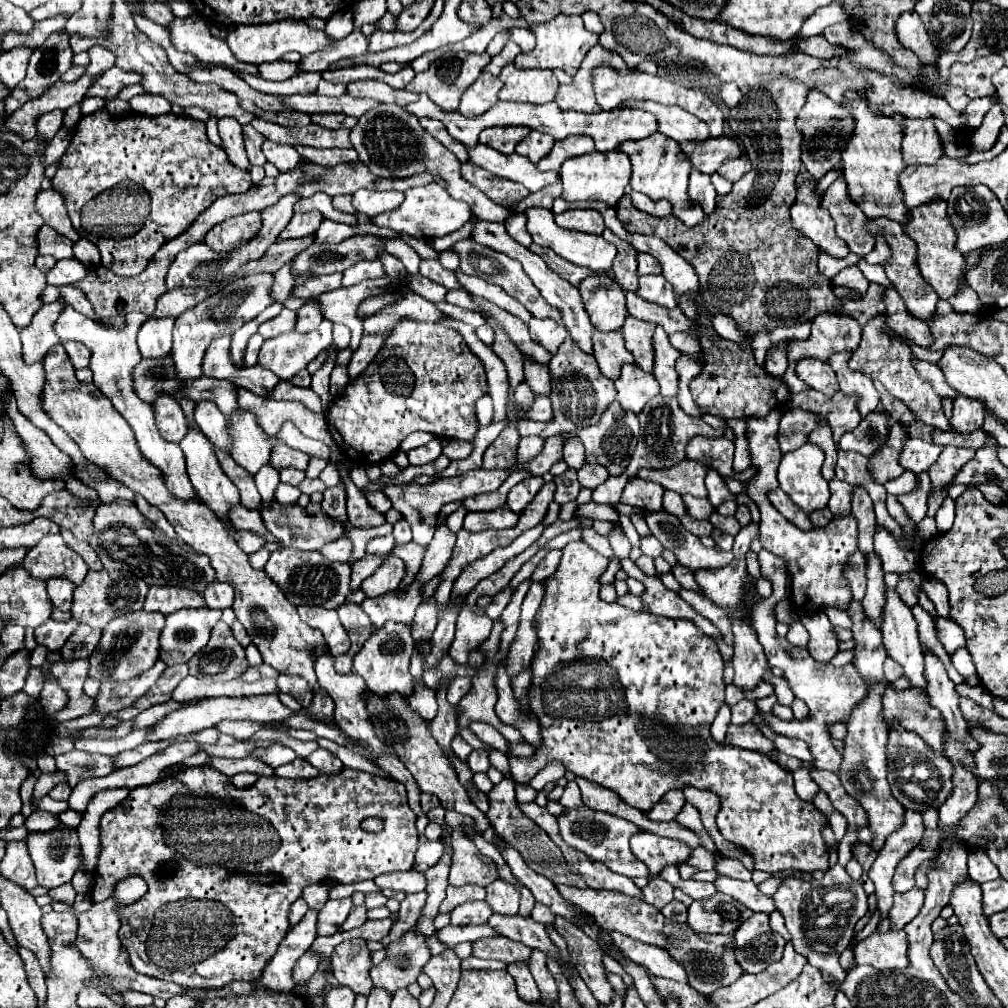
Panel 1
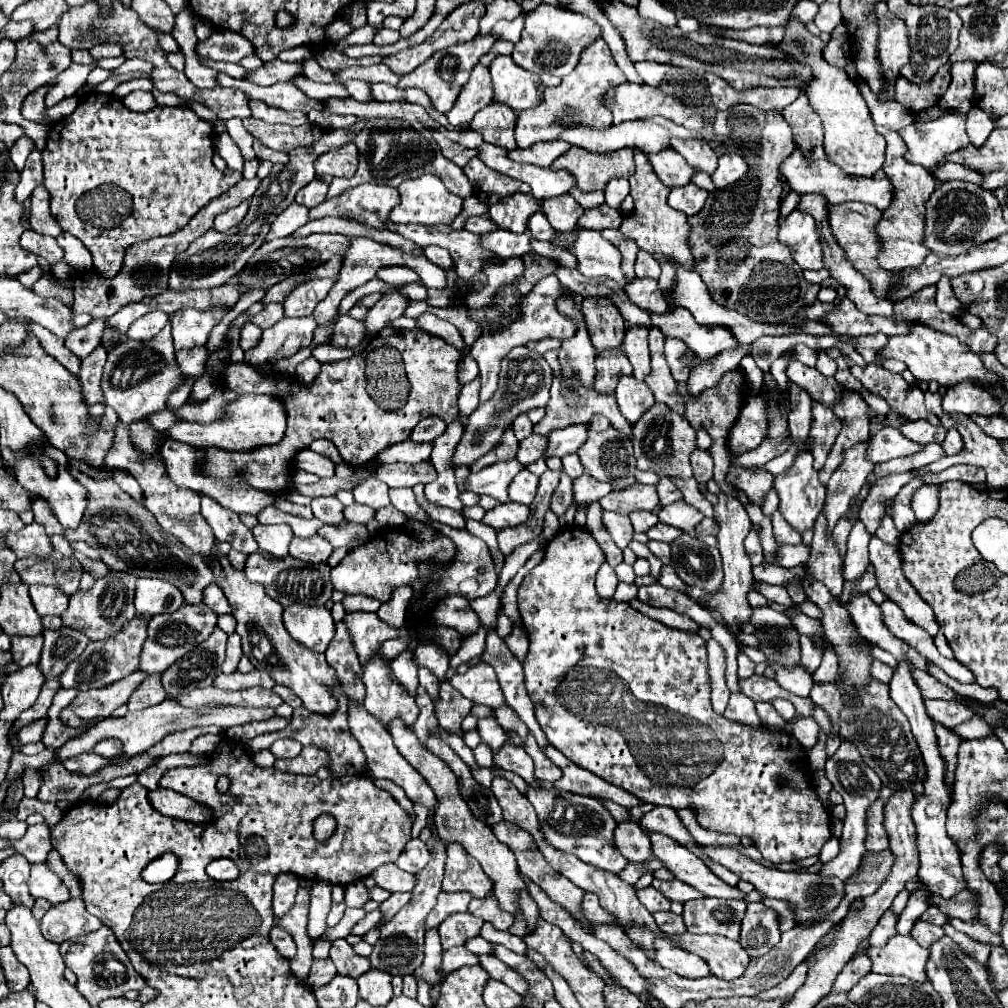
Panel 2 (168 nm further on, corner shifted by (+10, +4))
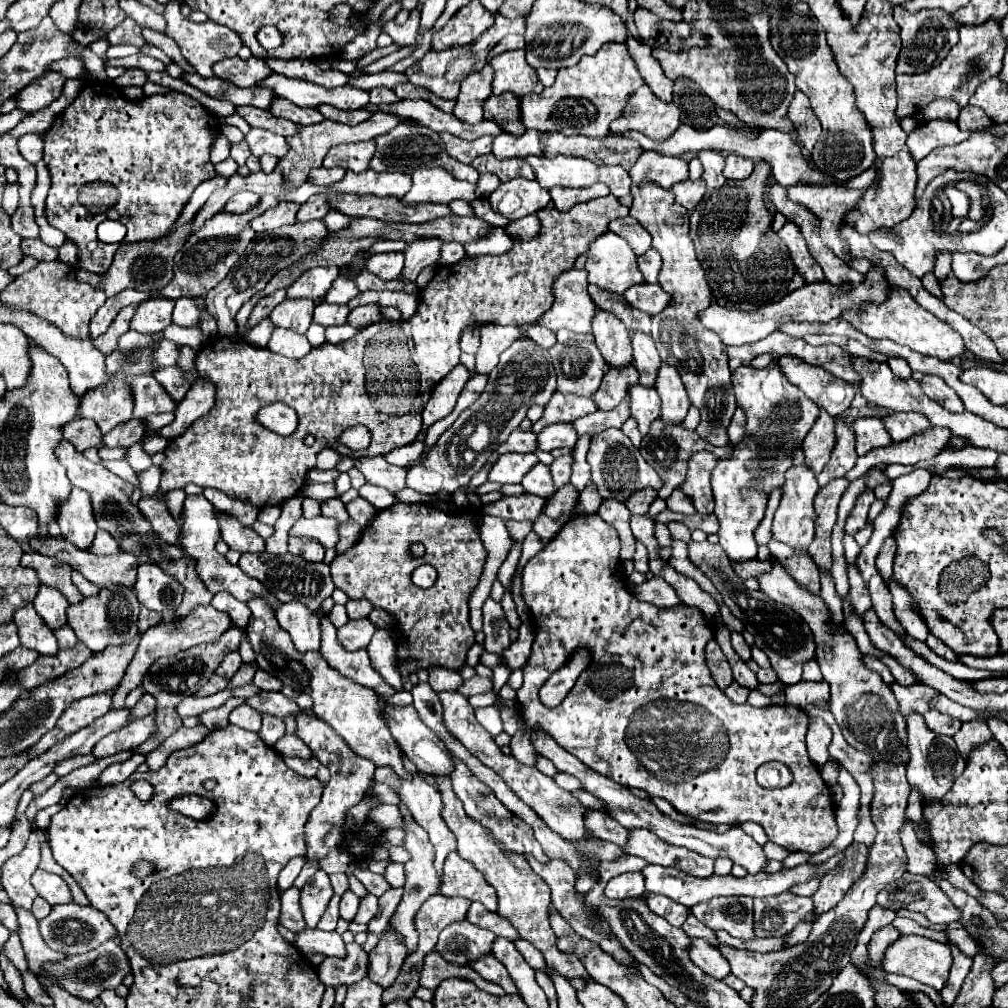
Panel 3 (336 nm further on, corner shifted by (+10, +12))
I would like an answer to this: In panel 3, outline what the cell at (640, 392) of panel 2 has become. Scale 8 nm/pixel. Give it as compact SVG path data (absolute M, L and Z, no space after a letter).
M641 383L629 385L629 407L631 417L637 419L639 431L645 435L649 431L649 423L661 415L661 399L655 387L645 387Z

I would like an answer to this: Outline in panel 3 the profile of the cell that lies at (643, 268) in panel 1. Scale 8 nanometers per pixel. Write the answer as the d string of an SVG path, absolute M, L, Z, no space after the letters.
M649 249L639 257L639 269L647 283L657 283L657 275L661 271L661 255L655 249Z

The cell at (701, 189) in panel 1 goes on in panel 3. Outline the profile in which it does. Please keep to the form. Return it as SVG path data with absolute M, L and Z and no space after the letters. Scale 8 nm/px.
M701 179L699 181L681 181L681 183L675 183L671 187L671 191L675 193L675 199L679 205L683 205L687 211L693 211L705 193L705 183Z

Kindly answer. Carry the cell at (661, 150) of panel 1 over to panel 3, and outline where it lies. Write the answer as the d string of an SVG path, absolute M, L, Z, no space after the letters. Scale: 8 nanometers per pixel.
M655 183L633 185L633 205L629 215L637 219L653 237L651 247L663 257L663 269L659 273L659 285L671 295L671 303L661 315L653 317L651 335L665 363L673 365L689 393L691 403L701 411L701 423L697 433L711 445L723 447L729 443L727 427L735 411L735 395L731 389L731 373L723 355L723 343L717 335L705 329L697 315L711 305L711 289L705 279L705 271L695 255L693 241L689 237L689 211L675 203L671 189L663 189Z

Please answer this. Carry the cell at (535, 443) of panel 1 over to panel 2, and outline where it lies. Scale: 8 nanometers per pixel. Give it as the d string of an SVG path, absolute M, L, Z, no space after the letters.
M533 433L533 435L529 435L527 439L523 439L523 441L519 443L517 459L519 459L523 465L529 465L529 463L545 457L545 447L547 447L547 437Z

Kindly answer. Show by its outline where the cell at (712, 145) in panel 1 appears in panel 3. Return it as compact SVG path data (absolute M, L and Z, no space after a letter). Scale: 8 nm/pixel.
M643 151L637 159L635 167L629 171L635 185L641 183L657 183L665 189L671 189L673 183L685 181L689 177L687 173L687 161L681 157L667 157L657 151Z

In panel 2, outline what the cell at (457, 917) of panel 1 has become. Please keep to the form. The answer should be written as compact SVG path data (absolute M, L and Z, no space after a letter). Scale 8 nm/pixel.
M471 913L449 915L449 919L445 919L439 927L439 937L441 937L443 949L465 945L467 939L479 935L481 927L483 927L481 919L473 917Z

